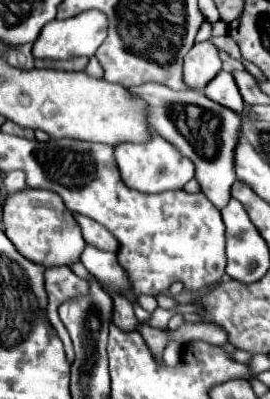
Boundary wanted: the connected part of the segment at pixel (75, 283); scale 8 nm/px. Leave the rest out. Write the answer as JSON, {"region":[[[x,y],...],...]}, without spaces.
{"region":[[[49,267],[45,271],[45,289],[49,293],[49,307],[47,307],[47,317],[51,321],[51,325],[55,327],[57,335],[61,337],[63,341],[66,357],[69,362],[73,362],[75,359],[75,352],[73,343],[69,336],[69,333],[59,315],[57,315],[57,309],[59,305],[77,295],[83,295],[88,291],[87,281],[79,279],[73,275],[73,271],[69,267]]]}

